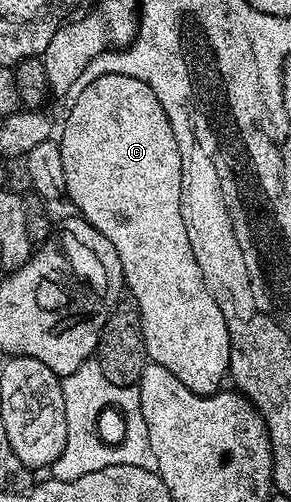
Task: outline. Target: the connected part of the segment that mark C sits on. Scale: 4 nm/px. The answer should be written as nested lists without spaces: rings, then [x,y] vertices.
[[[103,74],[103,78],[95,78],[68,105],[69,113],[65,116],[65,125],[59,128],[59,143],[63,160],[63,174],[65,175],[65,196],[73,199],[73,204],[81,219],[86,220],[99,234],[103,234],[115,246],[115,254],[119,254],[119,262],[123,266],[125,287],[128,295],[139,306],[141,311],[141,329],[145,339],[145,355],[150,361],[164,366],[191,390],[200,396],[212,396],[222,391],[224,380],[227,380],[229,370],[229,331],[227,322],[223,318],[223,310],[219,310],[219,302],[207,290],[207,282],[203,278],[203,270],[199,270],[199,262],[195,262],[195,254],[191,250],[191,242],[187,239],[187,226],[183,226],[181,213],[181,179],[183,178],[183,162],[179,158],[179,142],[175,142],[175,130],[171,130],[171,122],[167,122],[167,114],[163,106],[159,106],[159,98],[147,86],[147,82],[139,82],[139,78],[131,78],[127,74]]]

